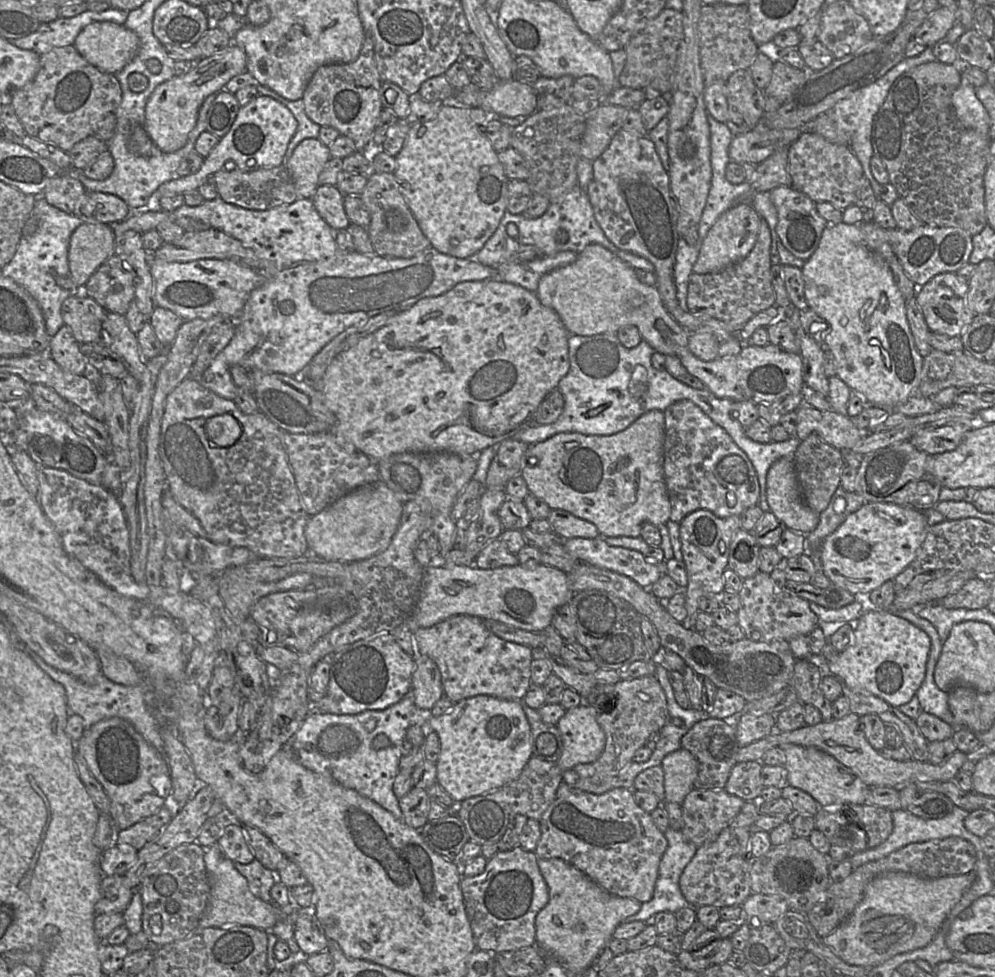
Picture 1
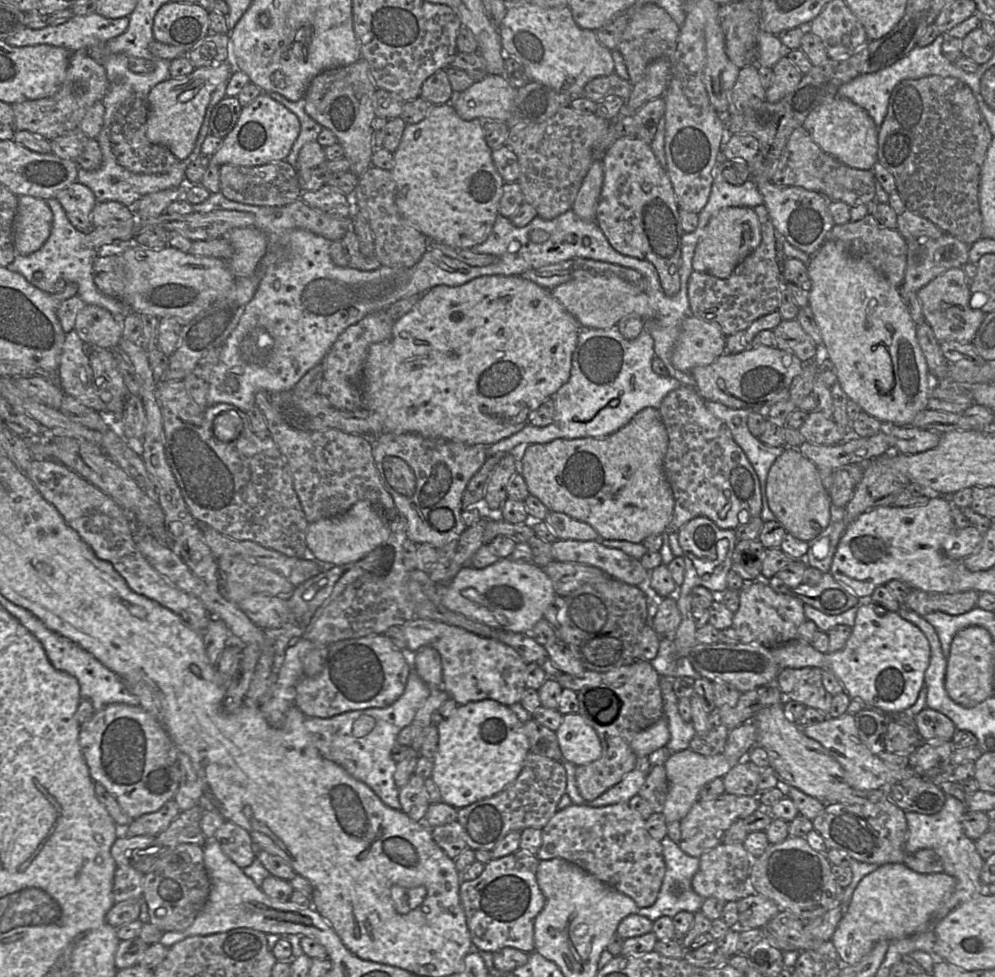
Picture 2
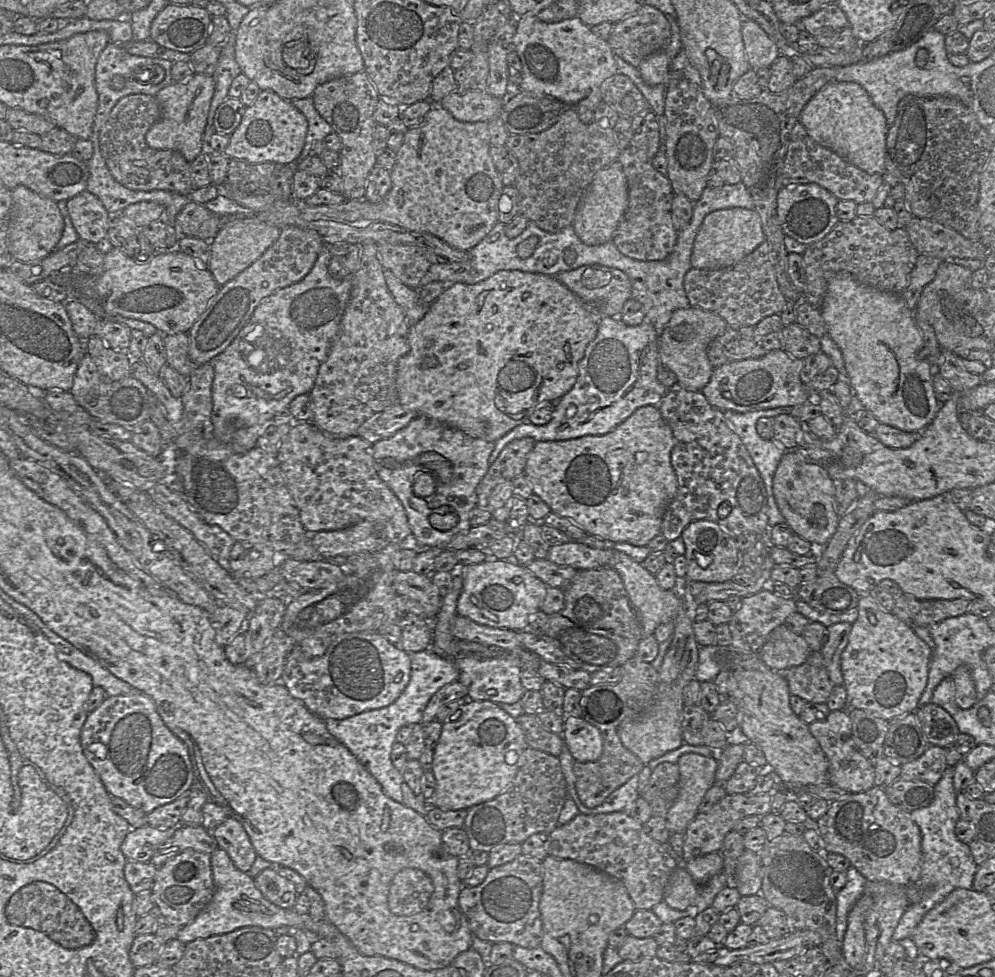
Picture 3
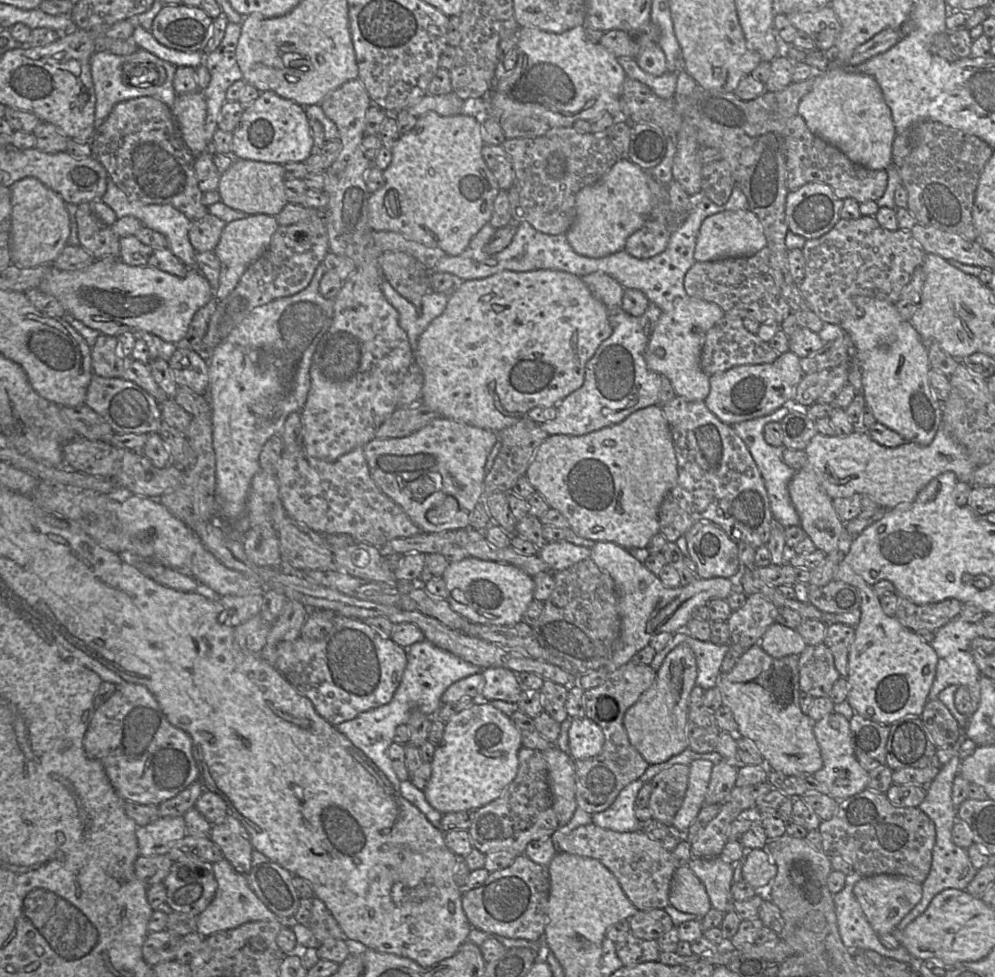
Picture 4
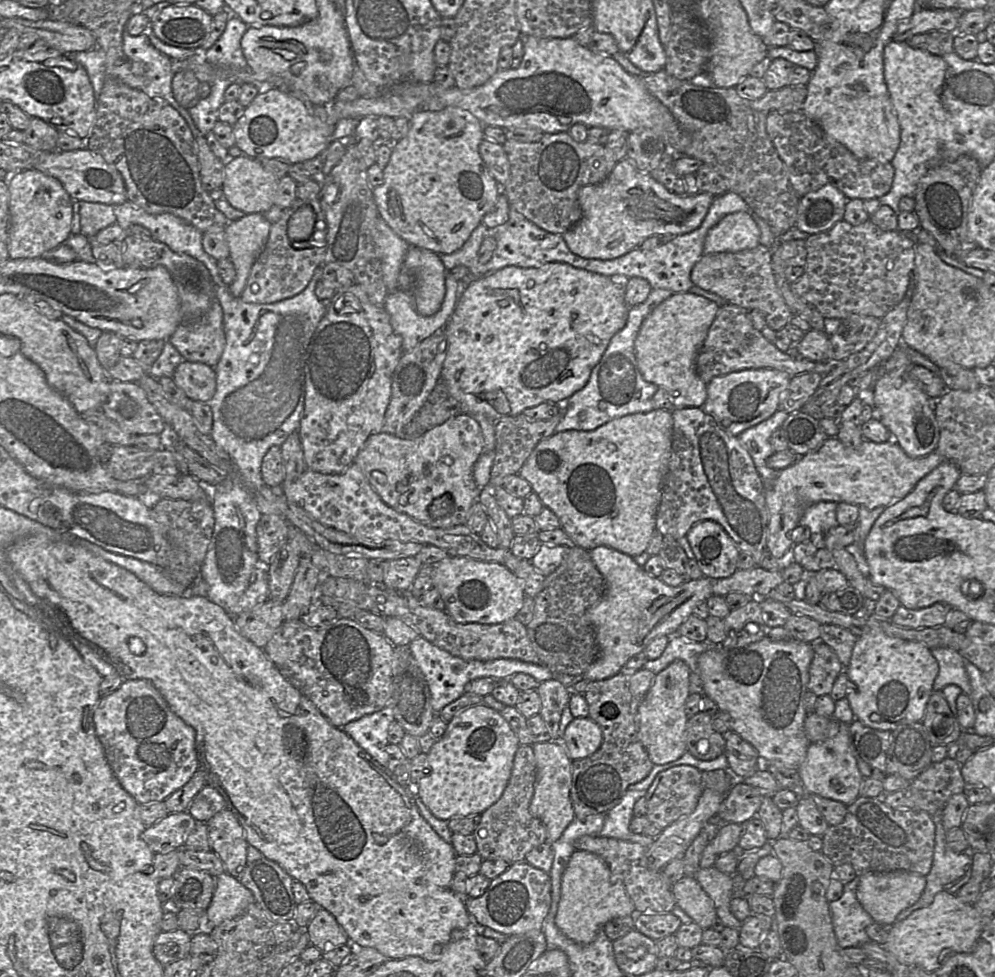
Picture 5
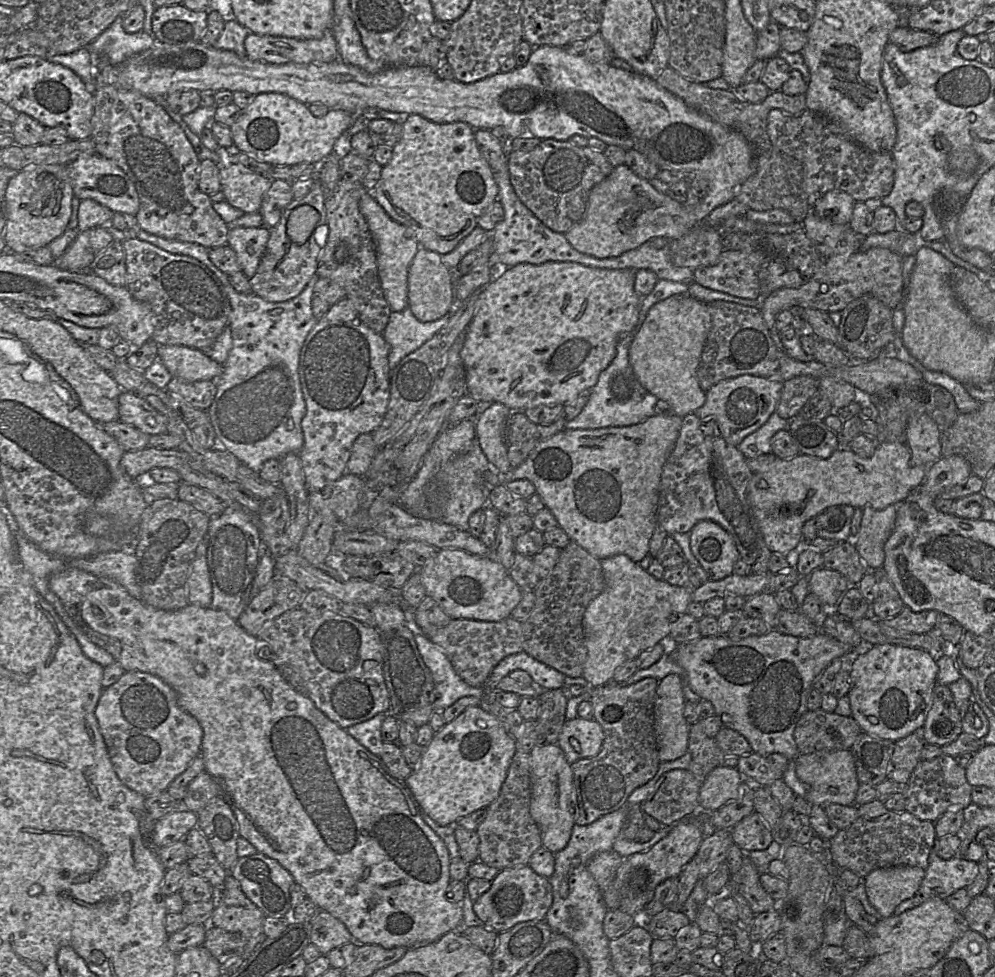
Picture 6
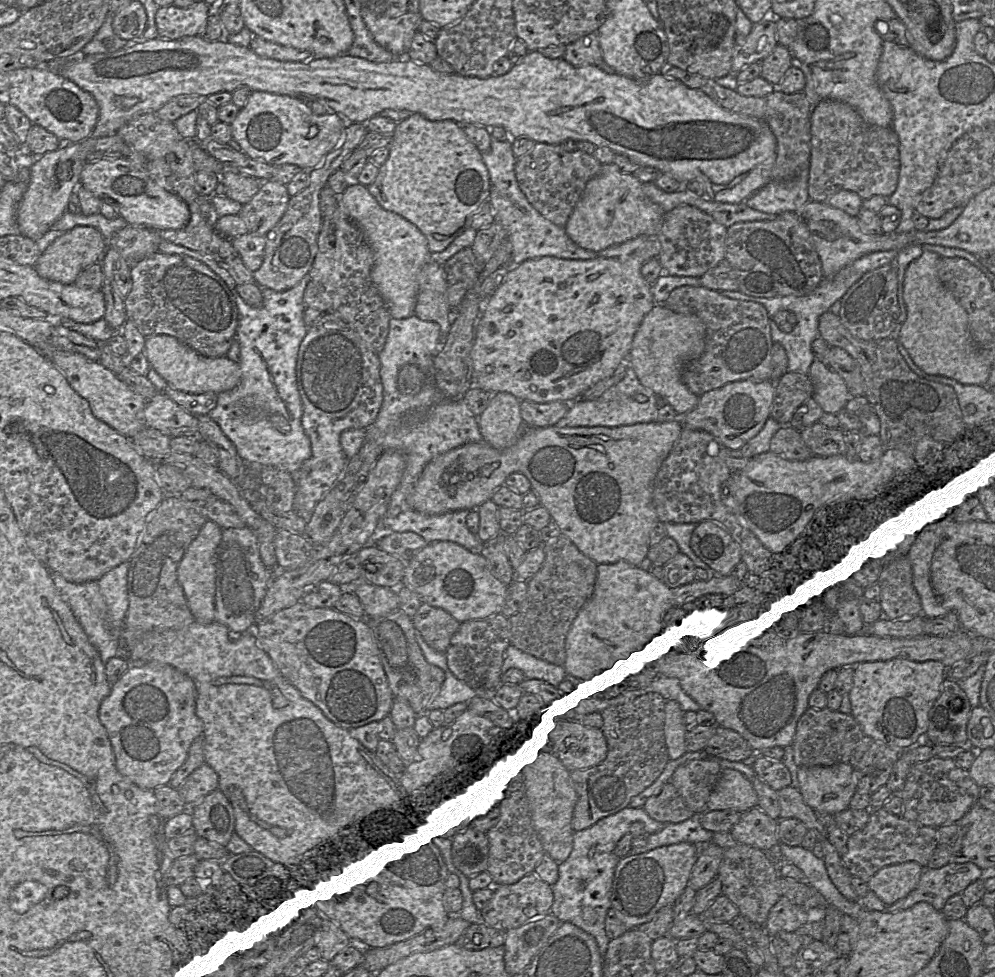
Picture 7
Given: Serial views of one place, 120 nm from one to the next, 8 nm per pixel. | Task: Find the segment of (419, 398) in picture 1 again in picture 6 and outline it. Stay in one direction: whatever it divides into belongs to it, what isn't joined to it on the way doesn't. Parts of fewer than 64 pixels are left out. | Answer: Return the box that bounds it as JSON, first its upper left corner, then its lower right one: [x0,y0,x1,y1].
[460,261,641,411]

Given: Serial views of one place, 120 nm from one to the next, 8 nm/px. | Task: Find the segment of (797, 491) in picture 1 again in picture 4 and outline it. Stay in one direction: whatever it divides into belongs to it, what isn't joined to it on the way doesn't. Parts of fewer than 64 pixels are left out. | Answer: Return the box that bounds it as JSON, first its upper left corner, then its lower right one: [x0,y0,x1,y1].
[788,469,854,555]

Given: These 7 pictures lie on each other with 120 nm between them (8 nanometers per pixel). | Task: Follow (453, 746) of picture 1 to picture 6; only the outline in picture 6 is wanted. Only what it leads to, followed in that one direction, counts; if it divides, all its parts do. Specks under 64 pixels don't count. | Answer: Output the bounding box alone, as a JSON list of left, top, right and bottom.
[406,706,516,826]

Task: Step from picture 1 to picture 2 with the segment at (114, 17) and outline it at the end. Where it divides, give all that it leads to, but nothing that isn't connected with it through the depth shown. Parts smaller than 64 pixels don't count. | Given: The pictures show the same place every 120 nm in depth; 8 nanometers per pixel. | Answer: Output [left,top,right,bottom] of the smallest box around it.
[4,12,129,53]

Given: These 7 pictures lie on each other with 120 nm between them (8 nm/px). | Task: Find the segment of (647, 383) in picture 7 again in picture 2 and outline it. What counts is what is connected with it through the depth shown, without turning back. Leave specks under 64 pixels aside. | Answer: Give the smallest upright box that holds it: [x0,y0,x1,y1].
[672,316,726,373]

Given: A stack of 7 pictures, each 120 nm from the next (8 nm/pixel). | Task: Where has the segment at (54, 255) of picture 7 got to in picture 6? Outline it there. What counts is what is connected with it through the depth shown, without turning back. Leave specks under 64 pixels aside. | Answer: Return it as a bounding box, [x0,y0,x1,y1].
[53,227,114,272]

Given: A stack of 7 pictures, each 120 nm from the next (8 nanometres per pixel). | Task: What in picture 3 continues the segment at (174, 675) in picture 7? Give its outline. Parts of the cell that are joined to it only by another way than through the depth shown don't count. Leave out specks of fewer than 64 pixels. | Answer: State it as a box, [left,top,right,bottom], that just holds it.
[80,692,196,814]

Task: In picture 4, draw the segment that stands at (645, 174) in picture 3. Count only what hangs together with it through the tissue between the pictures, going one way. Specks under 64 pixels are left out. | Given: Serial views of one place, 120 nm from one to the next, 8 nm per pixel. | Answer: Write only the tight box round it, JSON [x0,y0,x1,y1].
[624,204,671,259]

